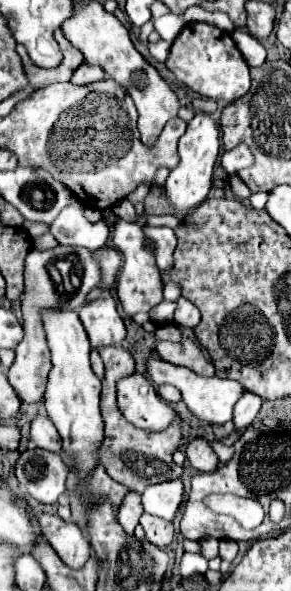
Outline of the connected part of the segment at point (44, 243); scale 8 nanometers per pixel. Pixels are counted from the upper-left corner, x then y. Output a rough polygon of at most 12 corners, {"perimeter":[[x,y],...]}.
{"perimeter":[[43,234],[31,242],[37,250],[51,250],[59,242],[53,234]]}

